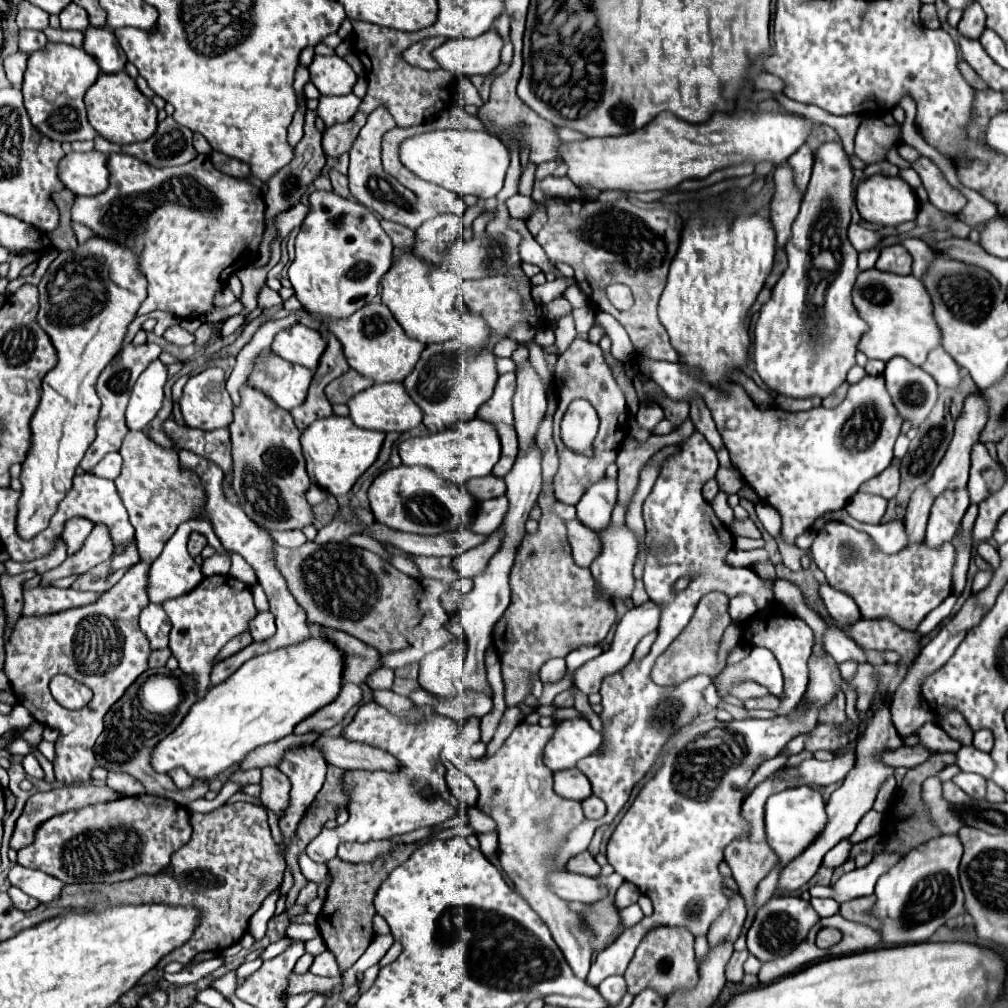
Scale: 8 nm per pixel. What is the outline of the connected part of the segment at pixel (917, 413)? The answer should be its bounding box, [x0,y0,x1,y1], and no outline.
[883,358,937,426]

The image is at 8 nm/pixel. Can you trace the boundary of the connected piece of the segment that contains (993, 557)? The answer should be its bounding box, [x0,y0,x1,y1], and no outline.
[977,542,999,568]

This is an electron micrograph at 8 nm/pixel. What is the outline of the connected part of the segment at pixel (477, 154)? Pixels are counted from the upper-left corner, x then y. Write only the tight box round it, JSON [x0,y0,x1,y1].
[399,130,509,198]

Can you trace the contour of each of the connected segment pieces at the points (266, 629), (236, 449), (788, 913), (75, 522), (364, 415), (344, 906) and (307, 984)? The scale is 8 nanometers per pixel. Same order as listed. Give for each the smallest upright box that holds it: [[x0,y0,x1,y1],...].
[[249,612,275,642],[229,386,315,530],[747,896,819,962],[61,516,93,554],[347,384,421,432],[317,840,423,972],[285,974,343,998]]

